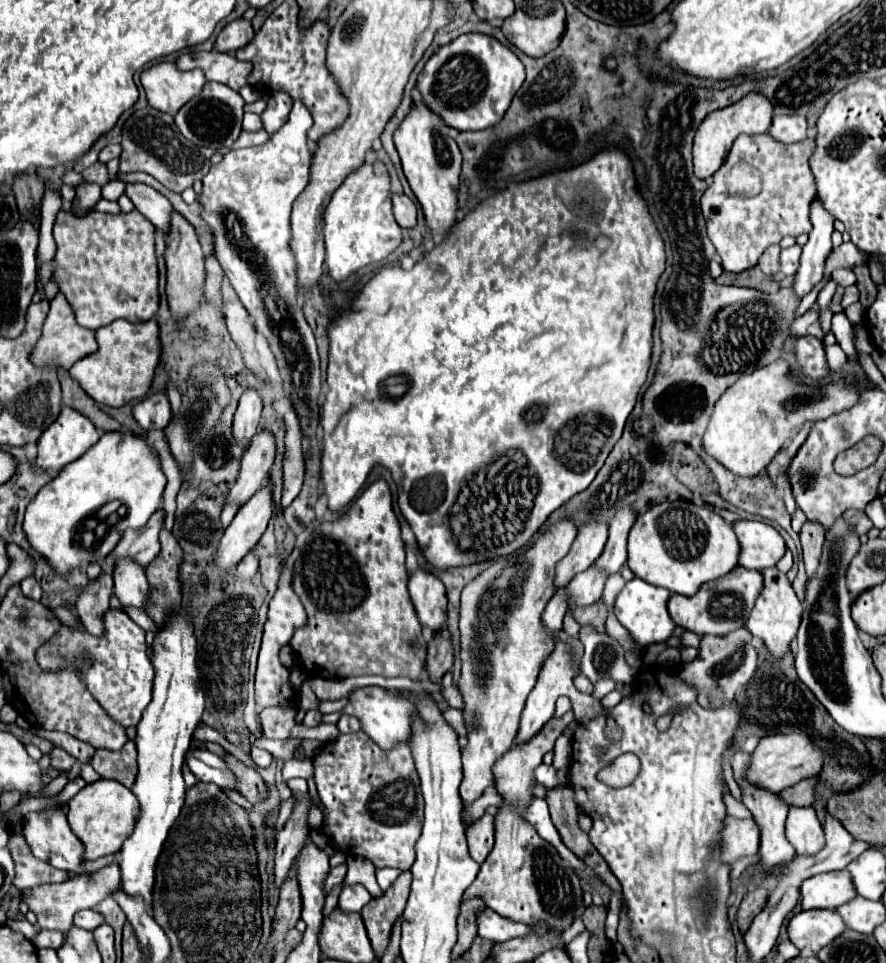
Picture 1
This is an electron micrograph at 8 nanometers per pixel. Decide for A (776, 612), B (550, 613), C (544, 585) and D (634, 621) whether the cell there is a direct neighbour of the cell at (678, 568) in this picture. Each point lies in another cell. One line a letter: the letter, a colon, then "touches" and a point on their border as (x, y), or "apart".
A: apart
B: apart
C: apart
D: touches (654, 585)

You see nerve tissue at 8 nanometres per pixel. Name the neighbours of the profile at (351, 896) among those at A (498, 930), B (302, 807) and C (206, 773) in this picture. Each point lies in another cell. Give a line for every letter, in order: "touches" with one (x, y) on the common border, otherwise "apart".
A: apart
B: apart
C: apart

